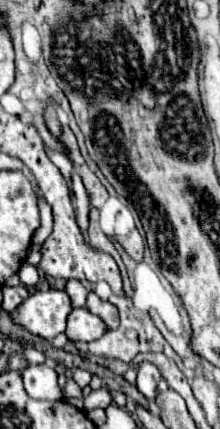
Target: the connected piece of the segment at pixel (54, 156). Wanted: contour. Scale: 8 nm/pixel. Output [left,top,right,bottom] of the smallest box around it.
[47,150,74,198]

